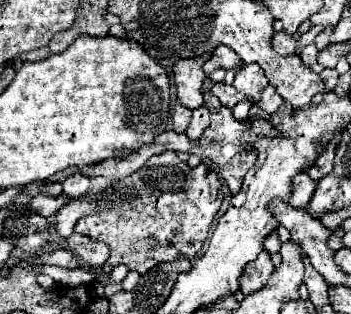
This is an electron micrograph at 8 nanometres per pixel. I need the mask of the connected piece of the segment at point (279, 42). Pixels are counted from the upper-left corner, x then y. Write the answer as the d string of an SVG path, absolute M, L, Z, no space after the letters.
M305 20L299 30L295 34L287 34L287 32L275 32L273 38L271 38L271 44L273 44L273 50L281 56L287 56L287 54L295 54L295 46L297 46L297 40L303 32L309 30L309 20Z

